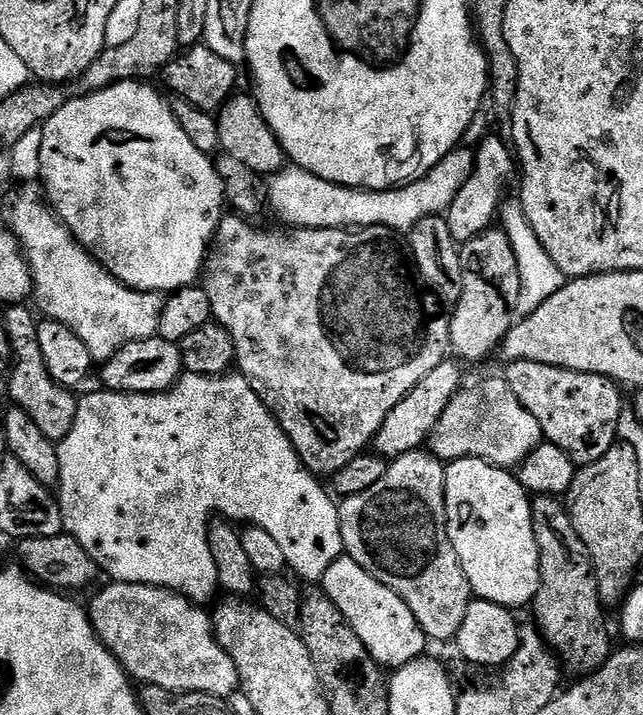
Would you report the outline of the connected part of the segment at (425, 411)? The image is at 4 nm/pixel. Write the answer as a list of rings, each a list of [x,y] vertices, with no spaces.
[[[452,358],[434,366],[434,370],[430,370],[430,374],[426,374],[426,378],[422,378],[422,382],[418,382],[418,386],[414,386],[414,390],[410,390],[394,410],[390,410],[390,414],[386,414],[386,422],[382,422],[382,430],[378,430],[374,441],[375,455],[391,462],[402,454],[421,451],[429,443],[432,427],[442,416],[442,410],[446,410],[462,387],[459,366]]]

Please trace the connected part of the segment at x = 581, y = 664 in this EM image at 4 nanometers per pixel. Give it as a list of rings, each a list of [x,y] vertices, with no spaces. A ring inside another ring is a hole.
[[[532,496],[532,525],[534,526],[534,538],[538,542],[538,554],[540,555],[540,585],[536,591],[536,598],[530,605],[530,611],[536,615],[534,620],[535,627],[540,629],[540,634],[548,647],[556,653],[561,665],[565,669],[568,668],[572,672],[577,672],[575,675],[580,678],[587,677],[589,674],[596,672],[600,667],[608,661],[608,657],[614,651],[612,640],[608,637],[608,628],[604,625],[604,612],[602,601],[600,599],[600,587],[596,581],[596,571],[592,569],[592,559],[590,558],[590,550],[586,550],[586,542],[582,542],[582,538],[578,538],[578,530],[574,530],[574,522],[570,522],[570,514],[568,513],[567,503],[558,496]]]

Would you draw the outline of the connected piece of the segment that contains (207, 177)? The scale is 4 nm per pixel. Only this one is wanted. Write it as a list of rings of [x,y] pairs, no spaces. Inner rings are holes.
[[[131,80],[125,84],[115,84],[109,88],[103,88],[101,92],[95,92],[89,96],[79,96],[77,100],[71,100],[62,110],[58,110],[49,120],[42,125],[42,146],[40,147],[40,175],[42,191],[56,217],[68,227],[72,237],[78,243],[83,244],[105,268],[111,272],[118,282],[122,282],[128,288],[137,288],[140,292],[154,292],[157,294],[171,294],[197,283],[204,267],[204,257],[208,254],[208,246],[212,243],[212,235],[216,233],[216,227],[220,217],[226,208],[222,182],[216,173],[215,163],[210,159],[209,153],[198,150],[190,138],[186,138],[186,130],[178,126],[172,109],[167,99],[163,100],[152,89],[148,82]]]

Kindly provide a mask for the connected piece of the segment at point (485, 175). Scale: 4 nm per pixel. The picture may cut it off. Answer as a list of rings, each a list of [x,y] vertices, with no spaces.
[[[496,134],[484,137],[475,149],[475,154],[474,170],[470,174],[470,178],[466,178],[462,190],[458,190],[454,202],[448,207],[446,213],[450,234],[456,239],[457,245],[470,242],[470,238],[493,227],[500,210],[500,201],[506,196],[504,183],[507,182],[512,168],[514,172],[513,151]]]

